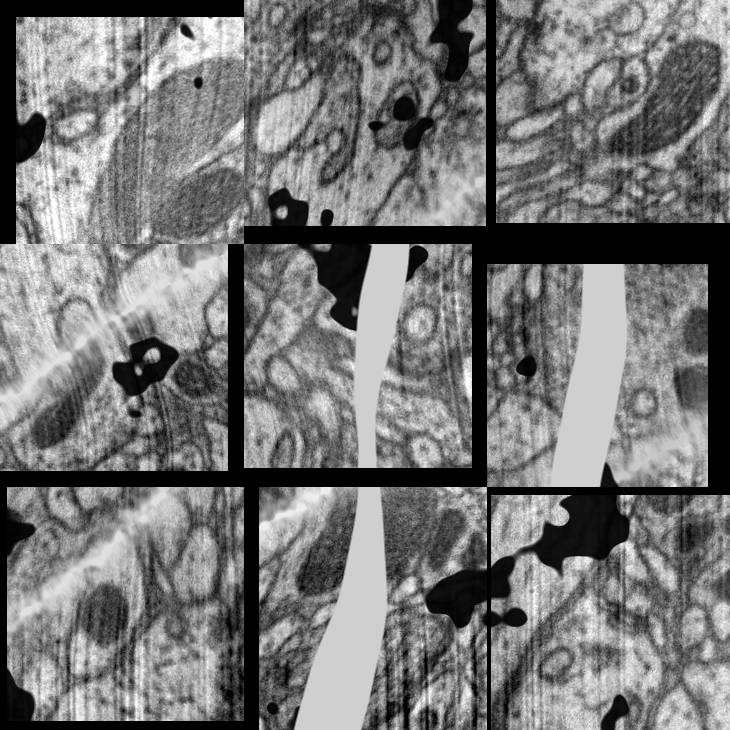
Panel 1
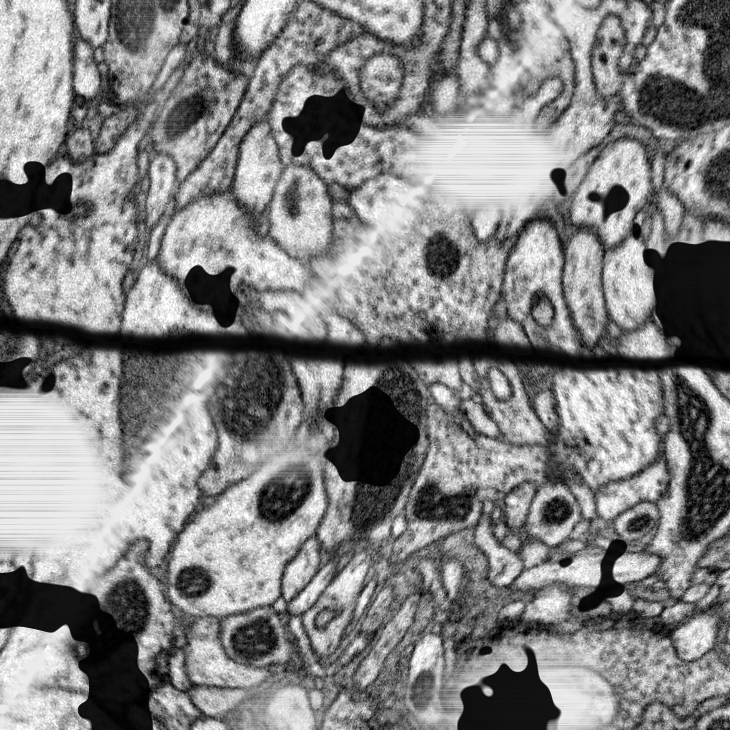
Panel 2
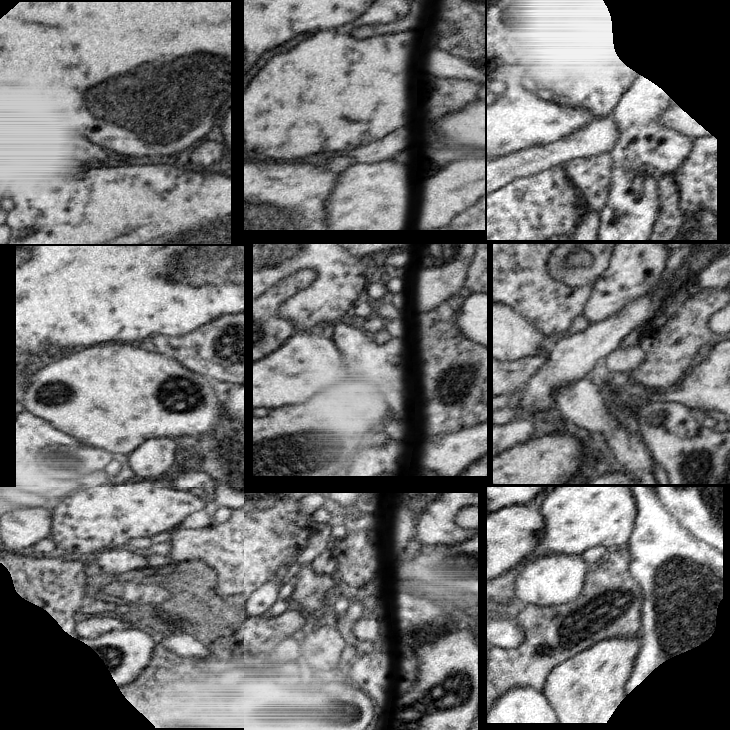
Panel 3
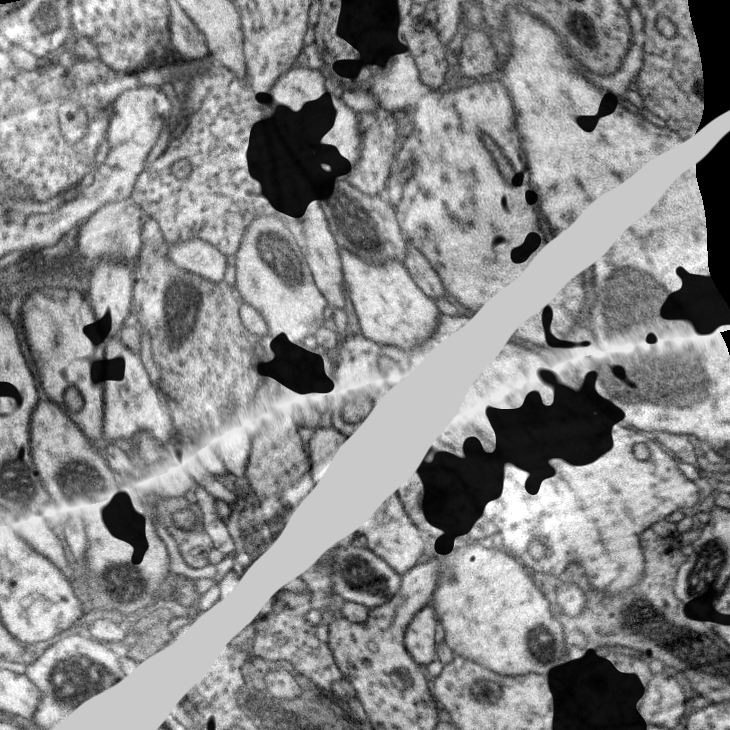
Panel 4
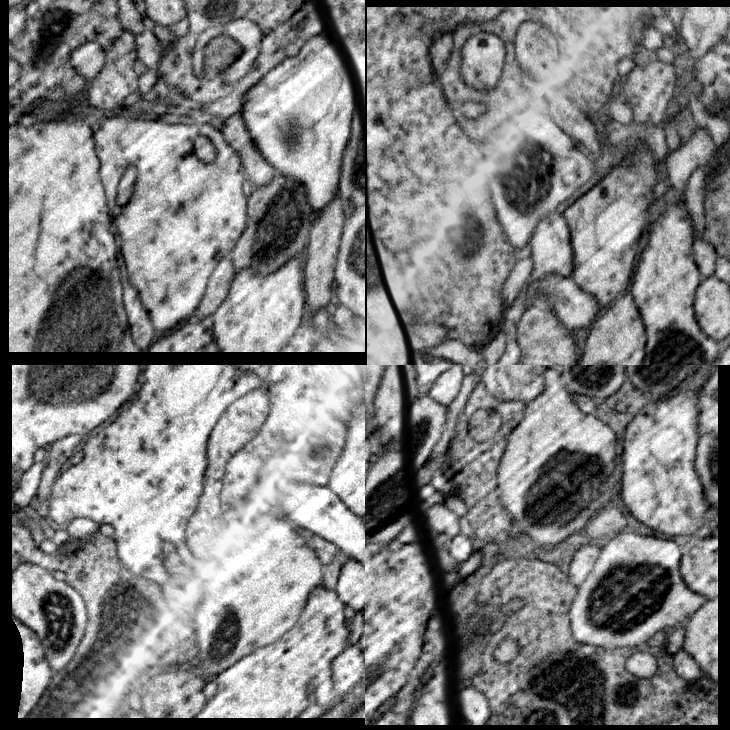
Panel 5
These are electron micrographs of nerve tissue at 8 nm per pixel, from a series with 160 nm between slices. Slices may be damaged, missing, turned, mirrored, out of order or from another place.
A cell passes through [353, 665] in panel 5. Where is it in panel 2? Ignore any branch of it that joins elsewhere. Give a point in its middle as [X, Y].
[290, 721]

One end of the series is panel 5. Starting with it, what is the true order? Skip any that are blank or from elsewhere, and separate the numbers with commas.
5, 4, 3, 2, 1

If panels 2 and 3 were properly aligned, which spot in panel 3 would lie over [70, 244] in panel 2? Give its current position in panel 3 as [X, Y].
[346, 76]

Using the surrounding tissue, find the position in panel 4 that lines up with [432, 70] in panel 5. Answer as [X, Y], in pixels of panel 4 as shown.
[177, 123]

